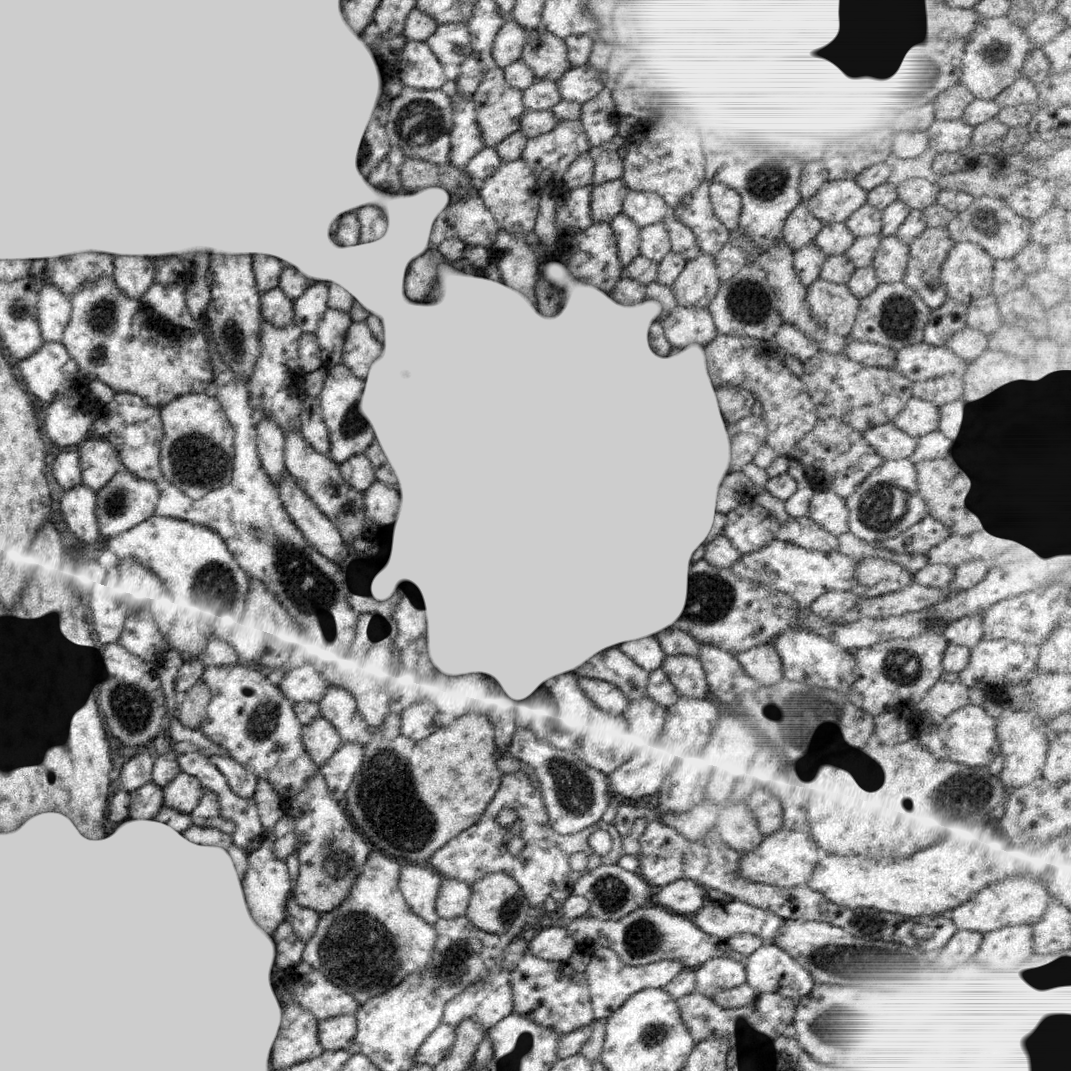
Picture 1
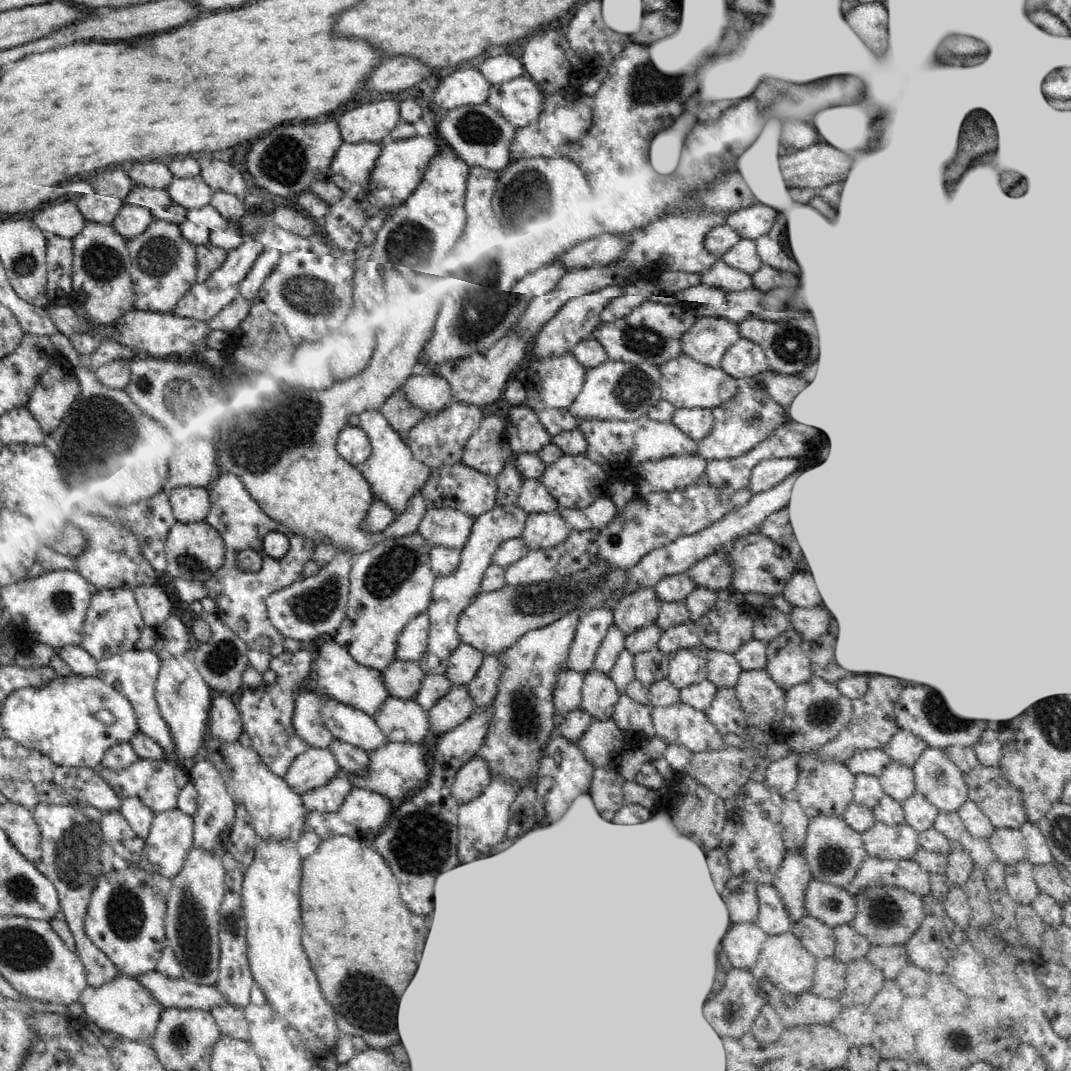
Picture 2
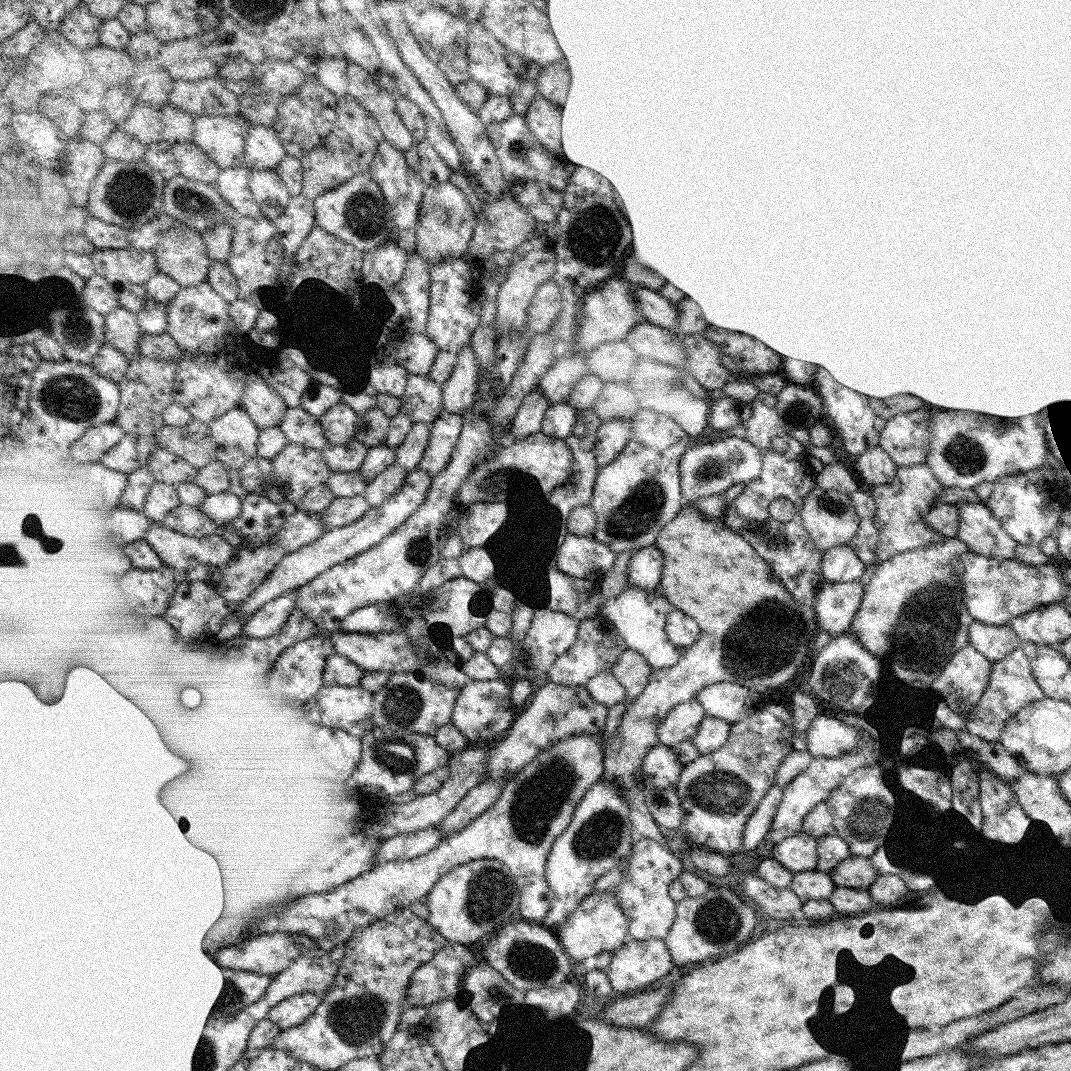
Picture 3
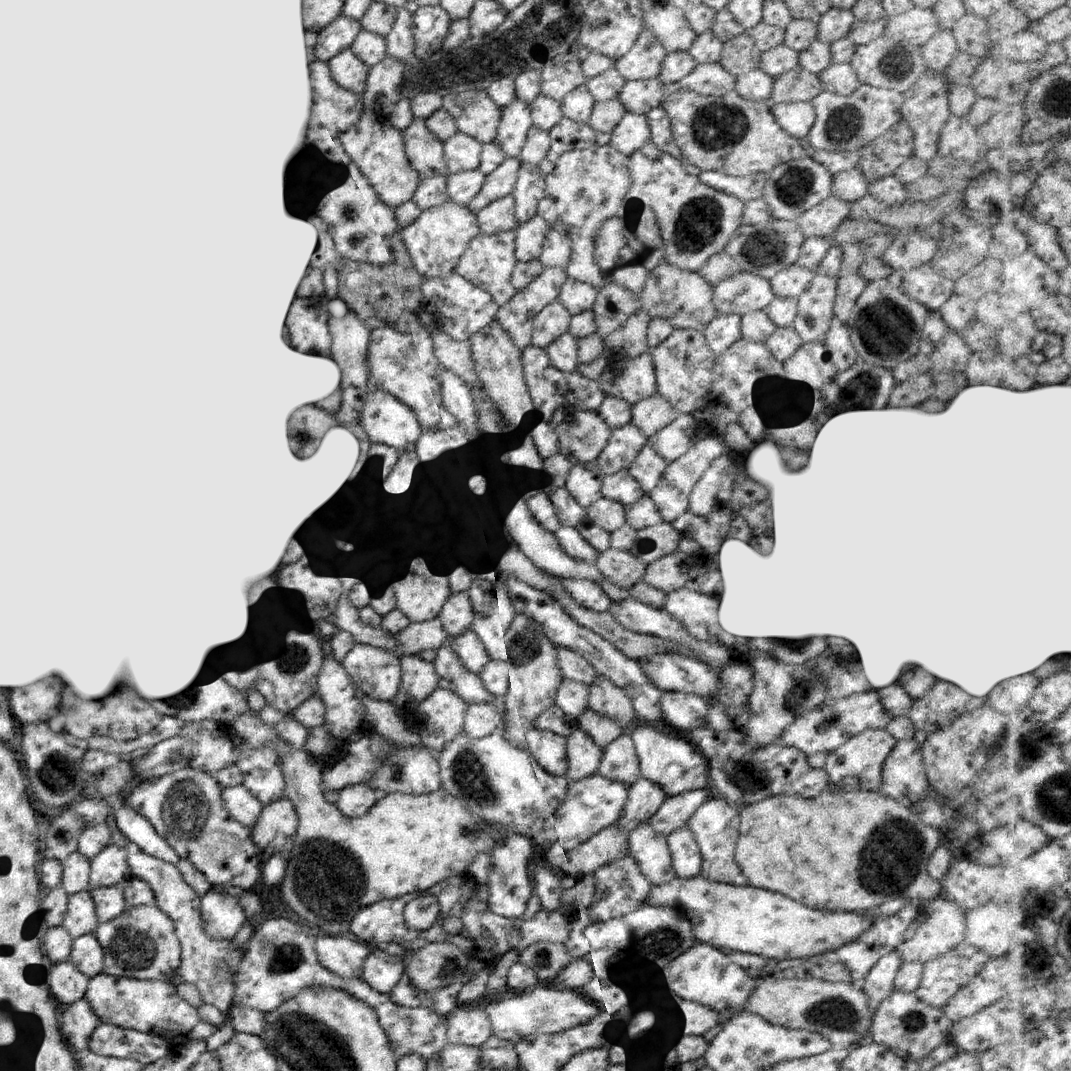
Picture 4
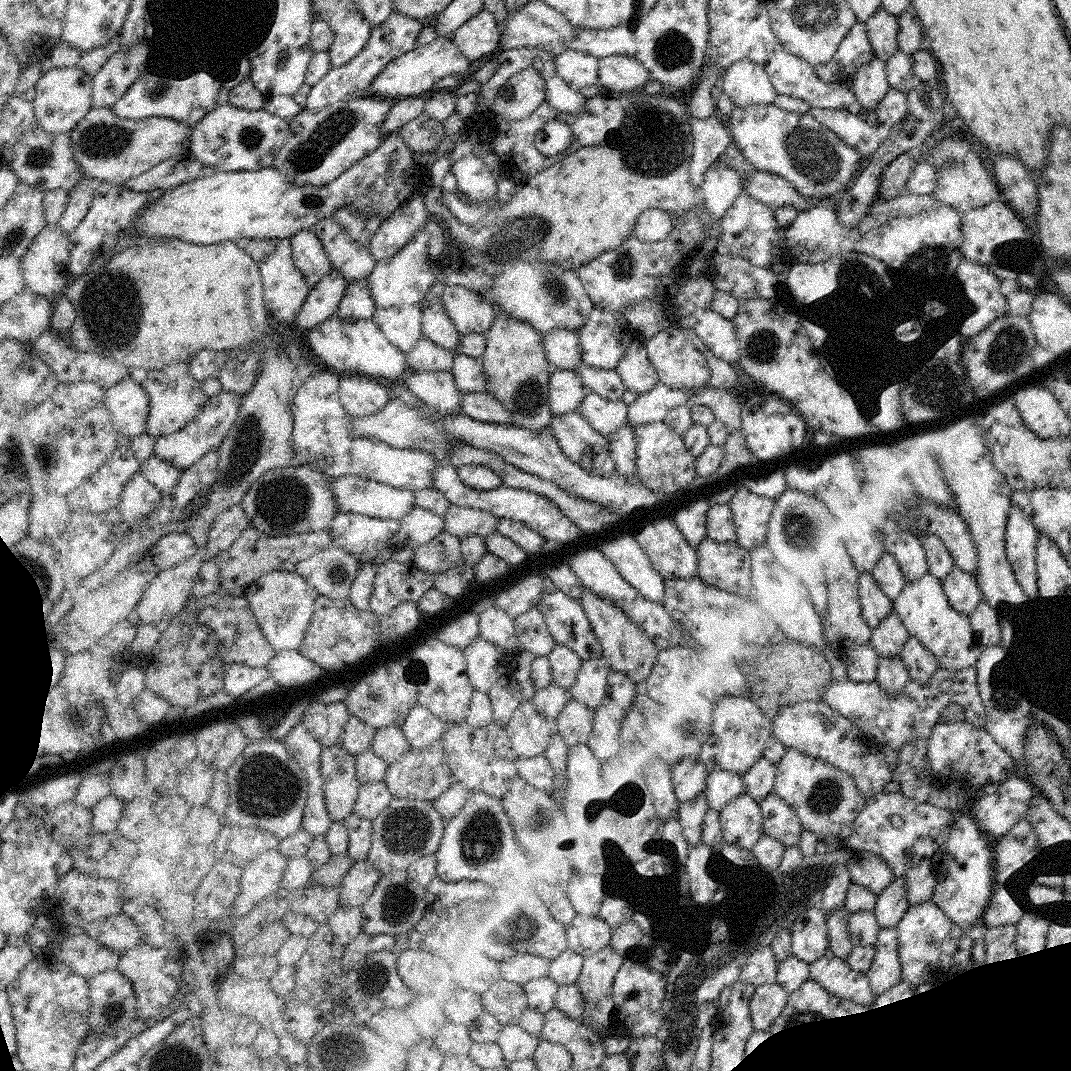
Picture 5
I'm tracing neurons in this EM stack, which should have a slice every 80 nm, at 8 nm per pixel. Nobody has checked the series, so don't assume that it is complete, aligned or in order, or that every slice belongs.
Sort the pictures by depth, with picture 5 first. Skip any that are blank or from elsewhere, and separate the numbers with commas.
5, 4, 3, 2, 1

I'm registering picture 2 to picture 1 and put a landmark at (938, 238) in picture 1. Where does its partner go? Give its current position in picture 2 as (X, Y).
(917, 886)

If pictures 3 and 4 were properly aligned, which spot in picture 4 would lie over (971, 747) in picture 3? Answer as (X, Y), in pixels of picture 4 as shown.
(179, 1062)

